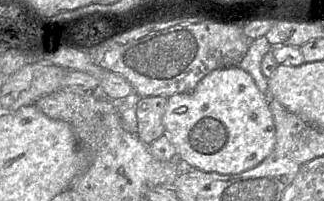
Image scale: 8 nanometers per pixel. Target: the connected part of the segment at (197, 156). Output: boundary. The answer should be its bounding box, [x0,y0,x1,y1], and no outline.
[162,67,276,174]

